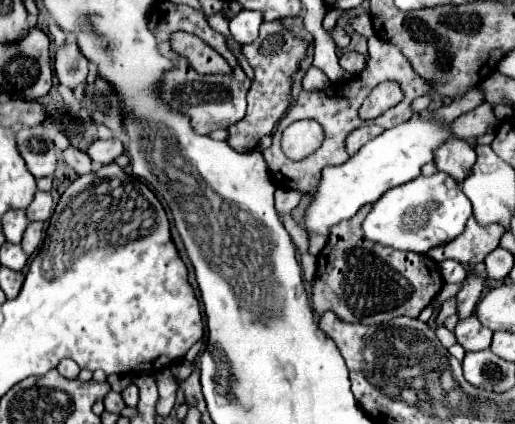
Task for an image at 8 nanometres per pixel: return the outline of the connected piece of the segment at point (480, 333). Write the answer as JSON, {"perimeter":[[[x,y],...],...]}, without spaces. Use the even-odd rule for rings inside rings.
{"perimeter":[[[470,316],[466,320],[460,320],[454,328],[454,334],[458,338],[458,344],[466,352],[486,350],[492,342],[492,330],[484,328],[476,316]]]}

